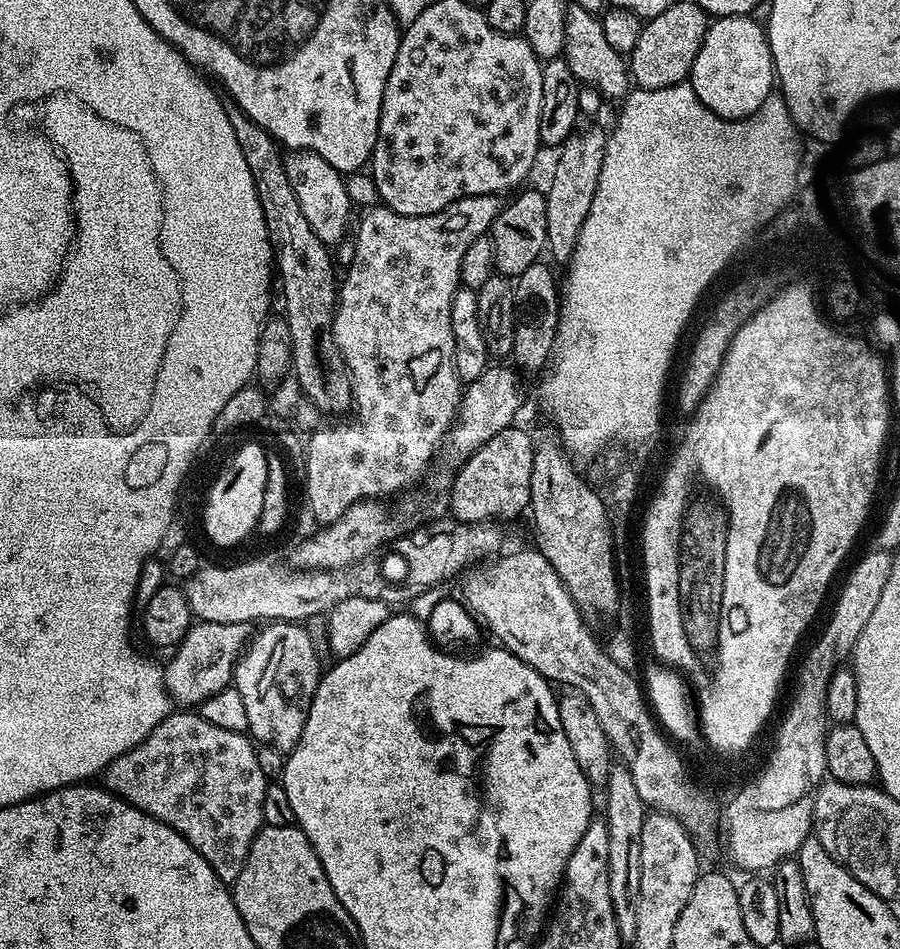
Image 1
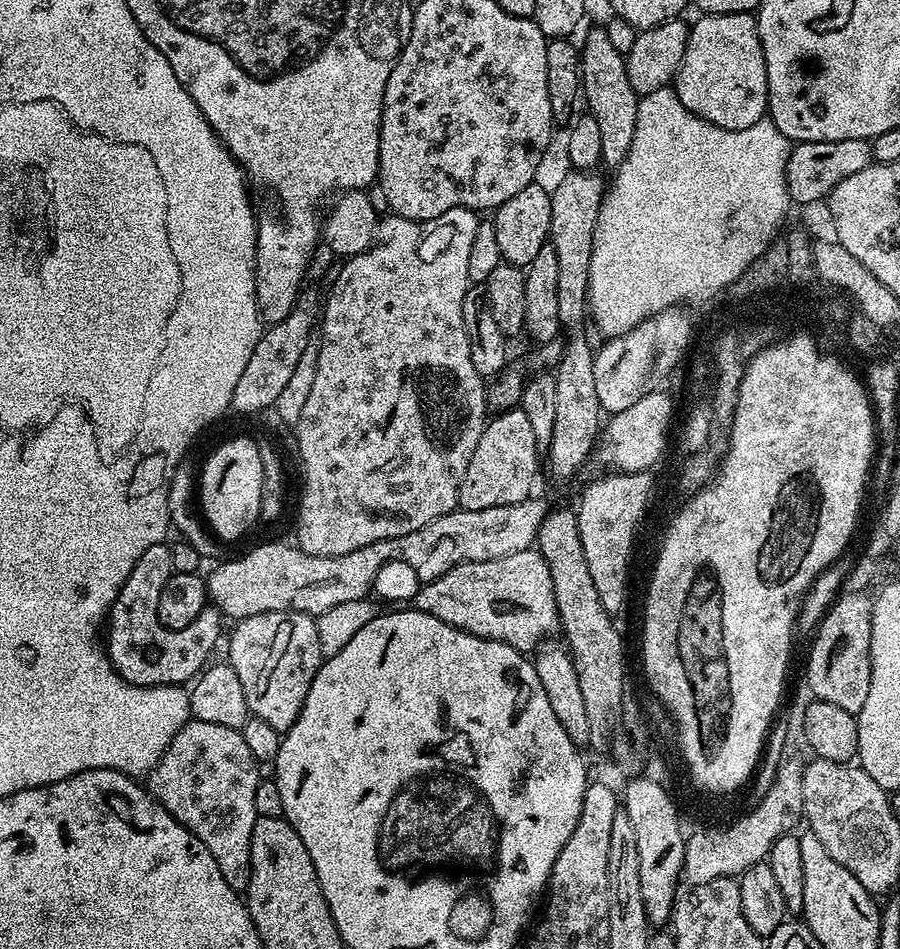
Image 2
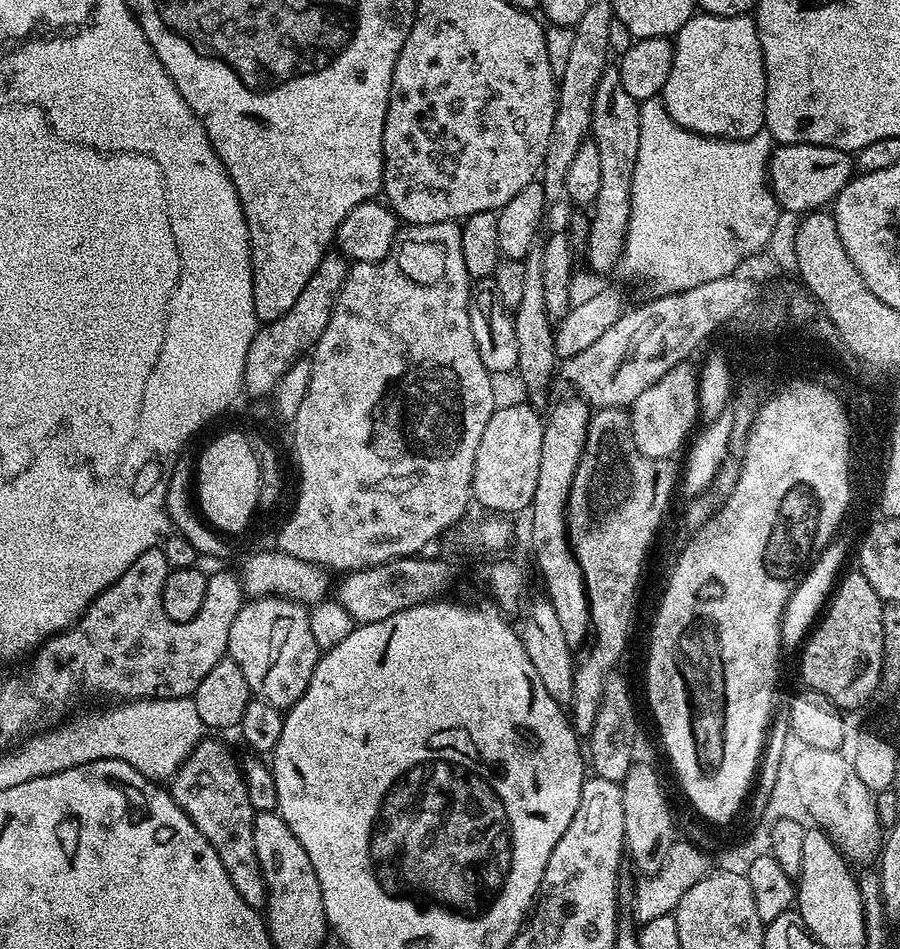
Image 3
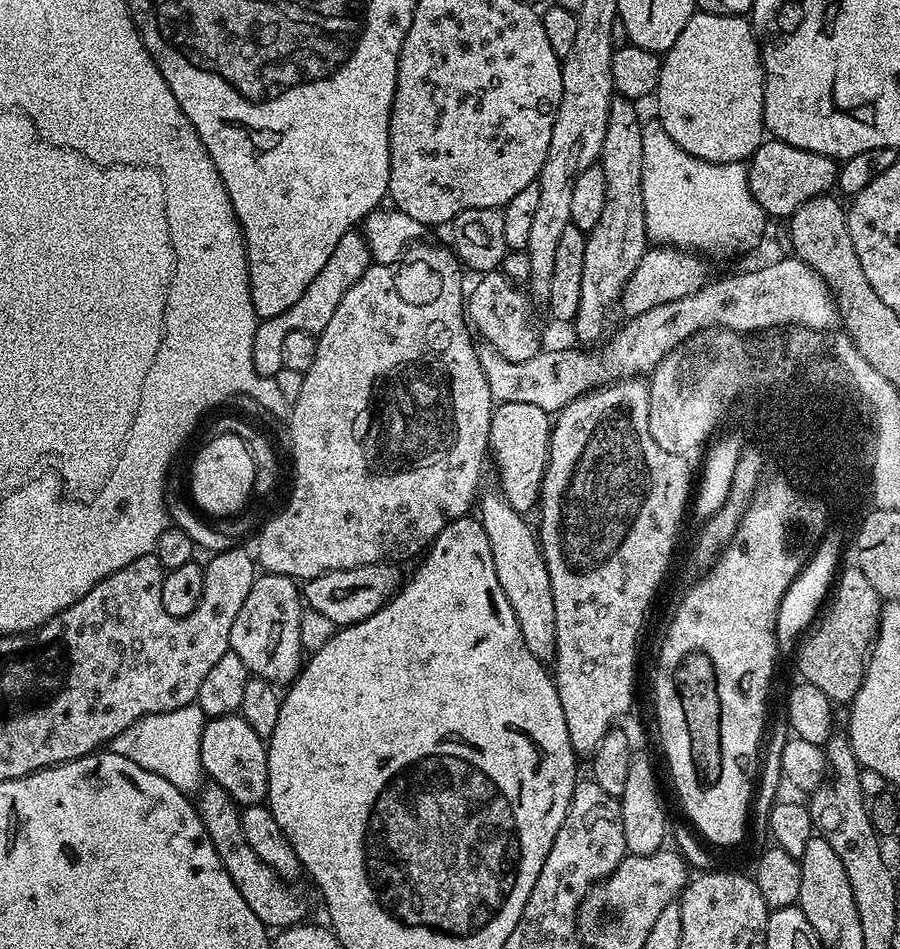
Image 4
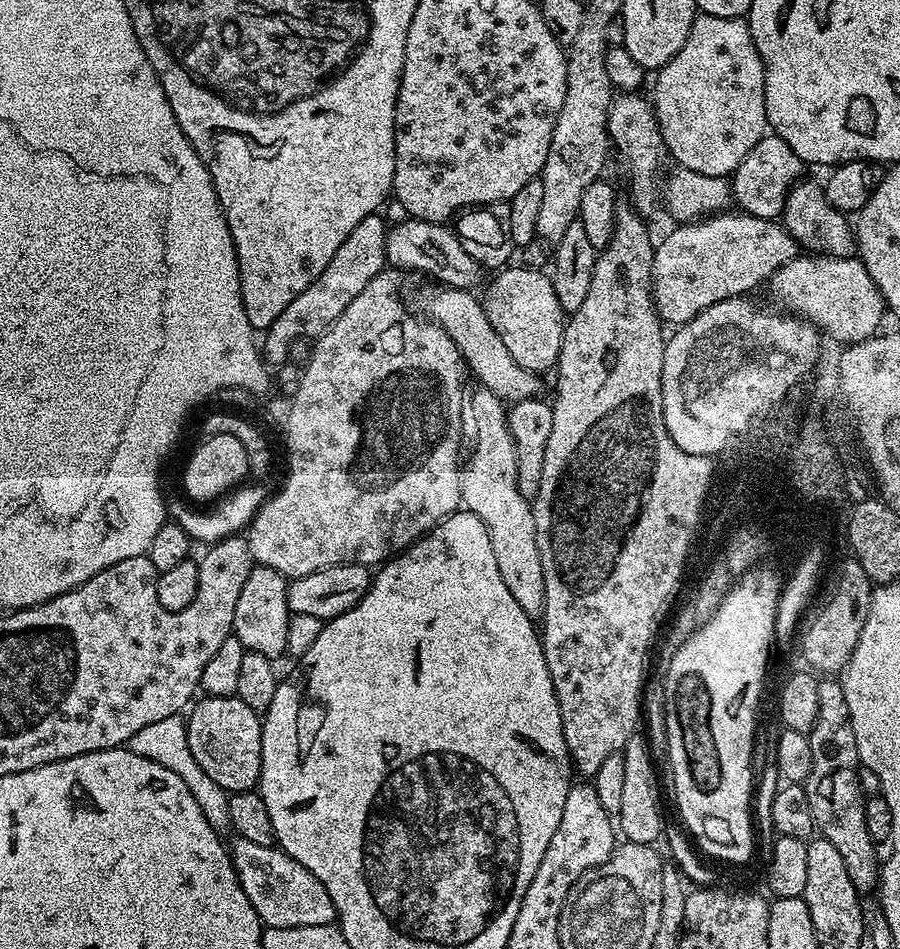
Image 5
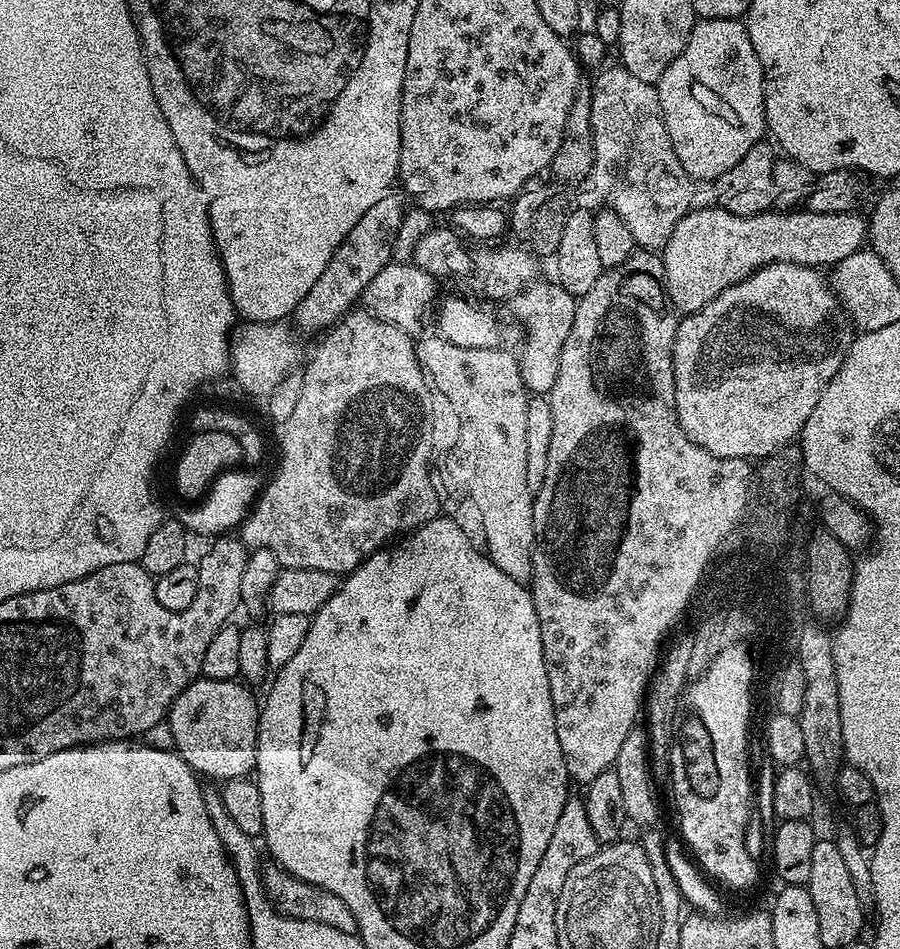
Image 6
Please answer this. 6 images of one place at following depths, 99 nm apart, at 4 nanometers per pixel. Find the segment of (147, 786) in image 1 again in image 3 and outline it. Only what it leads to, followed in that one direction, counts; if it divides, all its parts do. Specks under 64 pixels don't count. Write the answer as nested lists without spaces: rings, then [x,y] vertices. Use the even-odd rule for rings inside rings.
[[[201,739],[192,747],[192,753],[180,764],[180,769],[170,777],[170,791],[174,802],[184,811],[190,822],[214,846],[214,854],[222,858],[234,890],[242,894],[248,905],[257,910],[263,909],[266,903],[264,879],[258,866],[254,850],[252,822],[254,810],[246,794],[244,773],[241,765],[216,740]]]

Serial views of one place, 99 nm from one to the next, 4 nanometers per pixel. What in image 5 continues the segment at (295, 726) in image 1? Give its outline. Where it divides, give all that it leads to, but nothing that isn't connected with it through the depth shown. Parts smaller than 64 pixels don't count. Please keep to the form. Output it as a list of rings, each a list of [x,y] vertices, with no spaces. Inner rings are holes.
[[[259,566],[253,567],[250,578],[246,578],[246,586],[242,586],[242,594],[238,594],[238,606],[234,606],[232,631],[247,651],[269,658],[285,655],[290,615],[287,602],[289,583],[289,577],[278,570]]]

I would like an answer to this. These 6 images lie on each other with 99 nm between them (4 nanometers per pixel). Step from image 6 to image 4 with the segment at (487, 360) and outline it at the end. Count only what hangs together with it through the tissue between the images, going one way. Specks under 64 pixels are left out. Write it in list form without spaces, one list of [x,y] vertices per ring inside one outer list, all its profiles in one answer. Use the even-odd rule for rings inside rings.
[[[495,491],[479,497],[478,519],[486,530],[486,538],[492,551],[492,565],[498,574],[498,582],[502,582],[502,590],[510,602],[510,610],[514,610],[514,618],[518,618],[518,626],[530,654],[534,654],[541,662],[548,662],[556,655],[556,623],[554,622],[554,594],[550,590],[550,574],[546,570],[544,555],[540,553],[540,541],[537,533],[527,524],[521,513],[513,510],[503,496]]]

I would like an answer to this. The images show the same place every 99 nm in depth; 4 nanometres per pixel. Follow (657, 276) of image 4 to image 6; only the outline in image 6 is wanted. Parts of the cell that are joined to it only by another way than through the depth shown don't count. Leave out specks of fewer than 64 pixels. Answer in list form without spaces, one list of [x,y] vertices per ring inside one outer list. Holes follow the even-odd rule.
[[[719,206],[711,207],[693,207],[691,212],[680,219],[678,226],[674,228],[674,234],[662,249],[662,283],[671,307],[680,314],[702,310],[702,306],[706,306],[706,302],[714,302],[714,298],[718,298],[722,290],[742,282],[767,264],[790,262],[824,270],[842,262],[842,258],[850,258],[850,254],[861,251],[868,240],[870,224],[865,217],[864,220],[860,217],[859,211],[818,214],[807,210],[769,210],[753,216],[743,216],[730,214],[730,210]]]

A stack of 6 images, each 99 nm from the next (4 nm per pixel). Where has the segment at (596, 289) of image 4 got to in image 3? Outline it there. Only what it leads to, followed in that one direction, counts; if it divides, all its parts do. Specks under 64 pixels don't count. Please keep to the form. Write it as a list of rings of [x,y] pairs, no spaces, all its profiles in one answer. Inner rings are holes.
[[[608,66],[598,78],[592,103],[591,139],[598,146],[598,158],[602,158],[602,186],[598,186],[598,198],[591,209],[588,227],[588,264],[596,272],[608,272],[619,265],[620,253],[628,233],[632,209],[632,179],[638,158],[638,134],[640,133],[641,101],[626,94],[622,86],[619,67]]]

